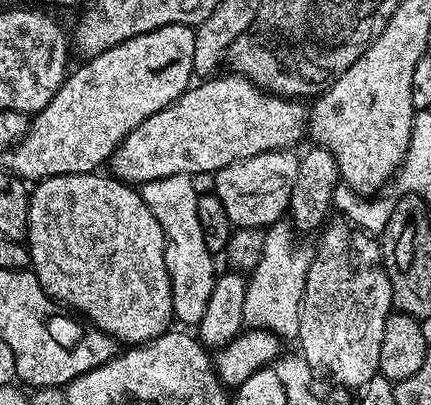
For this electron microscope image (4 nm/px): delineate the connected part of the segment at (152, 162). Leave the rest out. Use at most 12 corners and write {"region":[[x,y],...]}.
{"region":[[237,72],[191,85],[109,157],[141,184],[297,147],[301,101]]}

